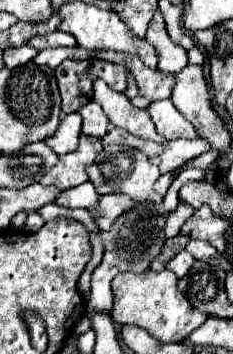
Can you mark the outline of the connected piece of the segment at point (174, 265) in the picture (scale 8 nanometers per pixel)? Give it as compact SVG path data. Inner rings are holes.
M181 251L181 253L177 253L169 263L167 263L167 269L169 271L173 271L179 279L191 269L191 265L195 263L195 259L191 257L191 253L187 253L187 251Z

